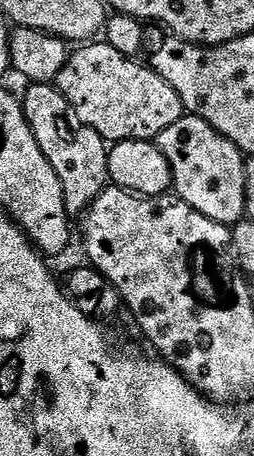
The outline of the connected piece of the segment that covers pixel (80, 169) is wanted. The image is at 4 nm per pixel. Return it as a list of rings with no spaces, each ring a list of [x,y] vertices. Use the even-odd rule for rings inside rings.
[[[30,84],[27,89],[26,96],[21,97],[22,112],[36,142],[40,142],[40,150],[44,150],[44,158],[52,162],[52,170],[60,178],[66,212],[71,218],[81,217],[110,184],[108,142],[88,122],[80,122],[80,114],[54,84]]]

